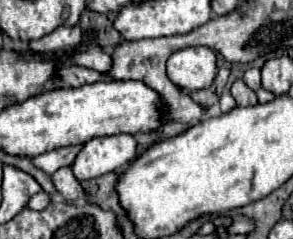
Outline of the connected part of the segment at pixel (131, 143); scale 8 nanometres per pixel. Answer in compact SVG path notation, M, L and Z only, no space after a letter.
M116 134L88 140L78 152L72 172L84 182L102 174L122 170L136 158L136 140L132 134Z

